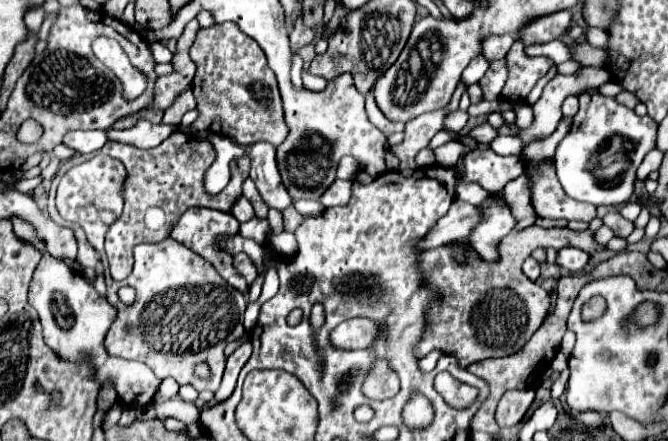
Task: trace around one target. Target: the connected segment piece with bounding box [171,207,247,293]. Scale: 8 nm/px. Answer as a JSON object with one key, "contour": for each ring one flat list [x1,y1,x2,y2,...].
{"contour":[[193,207,189,211,185,211,181,215,181,219,177,221,177,225,173,227,171,231,171,237,175,241,181,241,185,247,189,247,191,251,195,251,197,255,201,255,205,261,209,261,215,271,229,283,233,285,235,289,247,293,247,283,245,279,241,279,241,275,237,275,237,271,233,271,233,257,231,255,221,255,221,251,217,251,215,243,217,243,217,235,235,235,239,233,239,221,231,215,231,213,225,213,225,211,211,211,211,209,201,209,201,207]]}

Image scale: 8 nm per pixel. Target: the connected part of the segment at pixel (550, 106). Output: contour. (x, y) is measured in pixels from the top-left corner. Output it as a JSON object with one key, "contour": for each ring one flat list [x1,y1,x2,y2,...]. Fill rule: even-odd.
{"contour":[[579,67,579,69,577,69,575,73,571,73,571,75,561,75,561,73,557,73,557,75,545,85,545,93,541,95,541,99,533,105,533,123,531,123,531,127,517,131,517,137,523,141,523,147,527,147,531,141,539,141,539,139,549,137,549,135,557,129,559,121,563,119,563,115,561,115,561,105,563,105,565,97,571,97,571,95,579,97,581,93,585,93,585,91,589,91,589,89,595,89,595,87,607,83,607,81,611,81,611,75,609,75,609,71,603,69,603,67]]}

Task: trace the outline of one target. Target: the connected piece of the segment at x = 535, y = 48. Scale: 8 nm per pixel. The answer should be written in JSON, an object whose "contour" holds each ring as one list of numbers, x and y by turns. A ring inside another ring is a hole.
{"contour":[[557,39,541,43,541,45,529,45,529,47,525,47,525,53,527,55,545,55,545,57,553,59,555,63,563,63,563,61,571,59,569,47]]}

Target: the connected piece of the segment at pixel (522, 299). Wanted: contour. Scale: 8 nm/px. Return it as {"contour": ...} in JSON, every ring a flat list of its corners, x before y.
{"contour":[[531,225,525,229,513,229,501,243,497,245,499,259,485,261,481,255,465,243,465,261,455,259,453,243,441,245,419,256,419,269,425,283,437,291,439,303,433,301,425,311,427,329,419,339,417,347,413,347,415,357,425,357,433,349,439,349,457,359,459,367,467,367,471,363,489,359,489,357,509,357,523,349,523,345,533,337,533,333,541,327,545,317,549,315,551,297,549,293,531,279,521,279,523,261,531,255,533,249,561,249,561,247,577,247,587,253,595,249,605,249,605,245,595,243,593,231,571,231,571,229,545,229,539,225]]}

